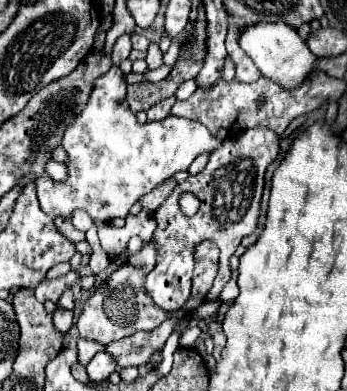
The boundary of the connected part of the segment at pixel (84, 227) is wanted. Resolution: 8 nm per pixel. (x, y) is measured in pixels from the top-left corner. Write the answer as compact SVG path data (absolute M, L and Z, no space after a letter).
M82 209L74 211L74 215L72 215L72 223L74 223L74 227L80 229L80 231L88 231L88 229L94 225L94 221L90 219L90 215L88 215L86 211L82 211Z

